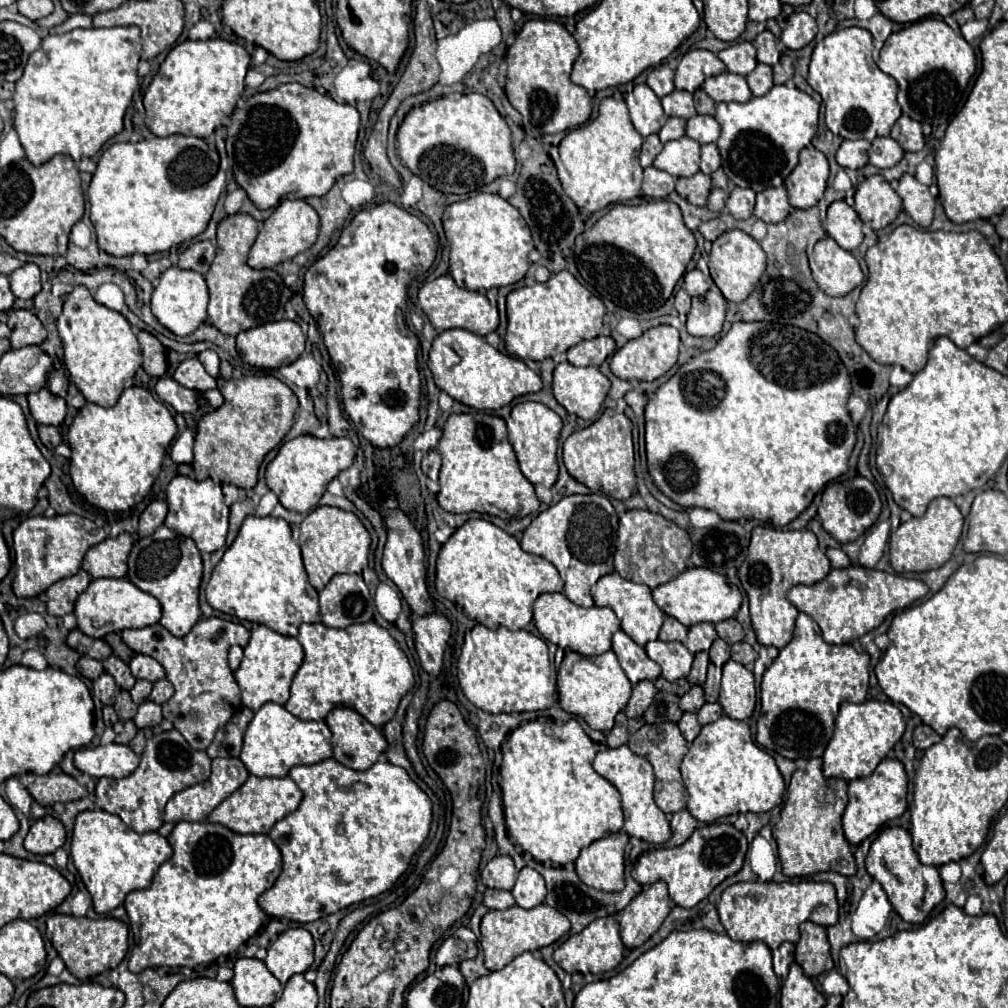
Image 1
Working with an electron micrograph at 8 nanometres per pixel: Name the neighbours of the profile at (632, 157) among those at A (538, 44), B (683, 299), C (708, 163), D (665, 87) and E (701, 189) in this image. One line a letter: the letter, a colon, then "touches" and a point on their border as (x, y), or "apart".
A: touches (577, 126)
B: apart
C: apart
D: apart
E: apart

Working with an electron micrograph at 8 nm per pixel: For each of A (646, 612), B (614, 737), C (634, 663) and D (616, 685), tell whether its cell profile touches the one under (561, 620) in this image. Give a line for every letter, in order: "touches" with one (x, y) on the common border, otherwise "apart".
A: touches (612, 611)
B: apart
C: touches (612, 636)
D: touches (585, 655)

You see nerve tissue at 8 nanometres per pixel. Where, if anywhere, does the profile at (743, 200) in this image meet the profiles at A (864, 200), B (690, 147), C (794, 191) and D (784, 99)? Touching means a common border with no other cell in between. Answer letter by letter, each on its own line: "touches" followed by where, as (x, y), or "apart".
A: apart
B: apart
C: apart
D: touches (744, 187)

